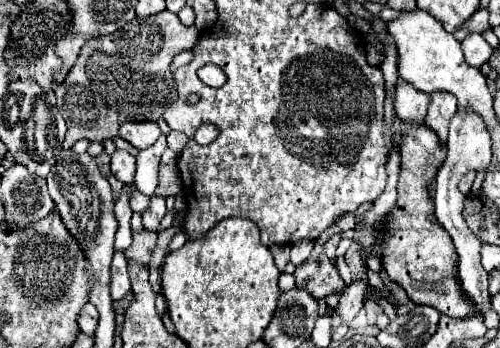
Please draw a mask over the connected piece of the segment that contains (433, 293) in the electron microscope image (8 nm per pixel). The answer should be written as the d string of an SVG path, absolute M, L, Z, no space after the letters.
M405 121L405 133L399 137L399 147L399 199L395 209L387 217L387 231L391 239L385 239L381 245L381 263L391 281L399 283L413 303L435 307L439 313L453 319L467 319L467 315L481 313L459 287L457 251L449 233L437 223L433 215L433 197L429 195L429 183L437 177L437 167L441 167L441 163L445 161L445 145L439 143L437 133L433 133L427 125L413 125Z

